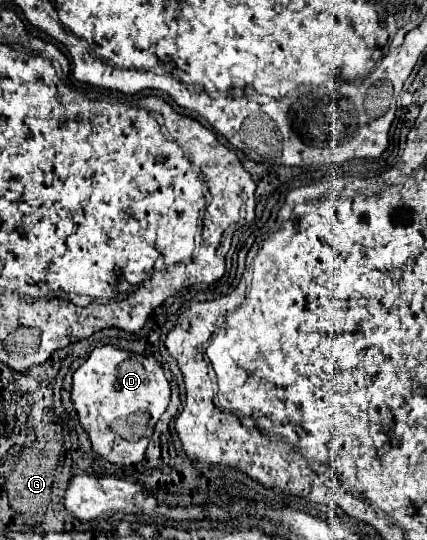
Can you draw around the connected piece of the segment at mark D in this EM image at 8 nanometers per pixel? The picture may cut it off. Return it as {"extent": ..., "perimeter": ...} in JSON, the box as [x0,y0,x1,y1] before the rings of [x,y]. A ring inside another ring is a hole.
{"extent":[72,345,170,465],"perimeter":[[[104,345],[104,347],[96,347],[90,353],[88,361],[84,365],[80,365],[78,371],[74,373],[72,401],[78,411],[80,423],[92,441],[92,449],[100,457],[104,457],[106,461],[116,463],[116,465],[140,463],[144,457],[144,447],[148,447],[148,441],[154,433],[154,427],[156,427],[160,415],[168,407],[170,383],[164,373],[164,367],[156,359],[118,349],[114,345]]]}

